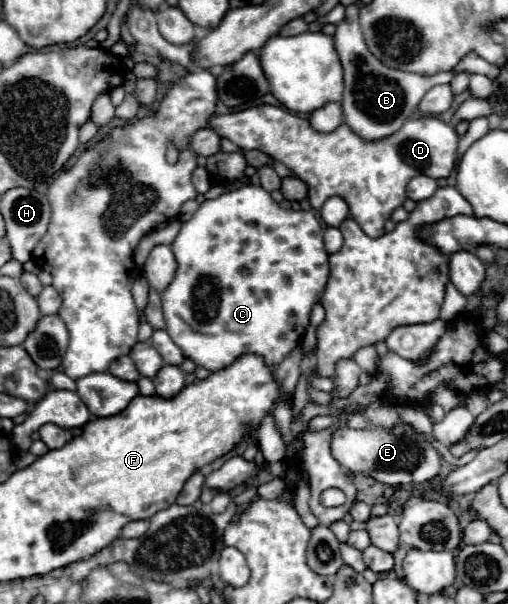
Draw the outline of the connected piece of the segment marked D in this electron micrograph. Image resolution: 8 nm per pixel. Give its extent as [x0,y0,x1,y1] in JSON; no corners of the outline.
[209,105,459,237]

